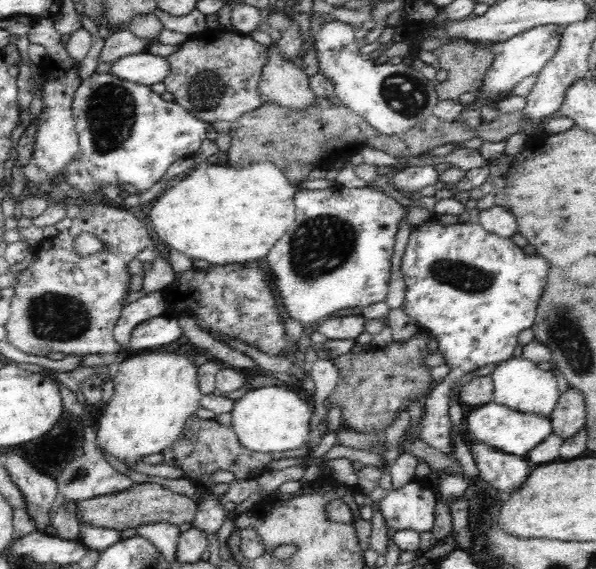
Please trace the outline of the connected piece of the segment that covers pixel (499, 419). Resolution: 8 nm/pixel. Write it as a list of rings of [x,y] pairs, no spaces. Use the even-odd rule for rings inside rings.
[[[486,403],[477,407],[471,407],[464,420],[468,439],[474,439],[477,444],[495,448],[509,454],[525,457],[541,441],[553,433],[552,419],[549,415],[537,415],[536,412],[521,412],[509,409],[501,404]]]

